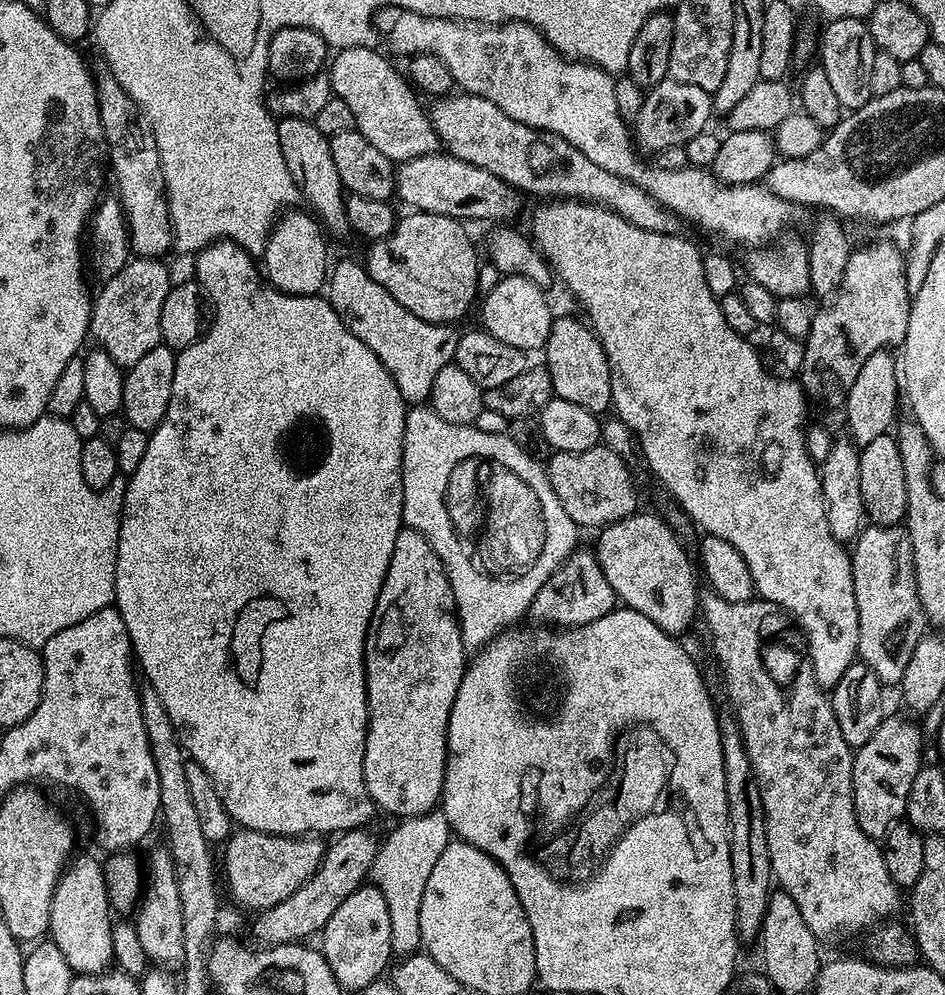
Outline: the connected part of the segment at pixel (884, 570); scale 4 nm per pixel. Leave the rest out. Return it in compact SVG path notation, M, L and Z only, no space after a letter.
M869 523L850 548L854 574L854 598L858 602L859 663L876 675L881 685L899 685L914 654L914 646L929 627L918 598L914 550L907 527Z

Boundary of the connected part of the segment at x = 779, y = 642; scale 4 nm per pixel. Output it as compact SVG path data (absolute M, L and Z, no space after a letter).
M704 590L698 596L698 612L704 616L704 624L708 627L708 636L712 639L712 652L720 663L720 672L724 675L724 692L732 703L730 709L736 725L740 728L742 742L746 746L746 754L750 758L750 766L754 770L754 778L758 782L758 794L762 794L762 810L766 822L766 846L770 850L770 866L775 883L798 905L798 911L806 926L816 936L817 941L840 940L843 936L852 936L855 932L863 933L881 922L887 921L888 916L900 904L901 889L897 888L895 882L890 878L890 870L886 870L886 858L883 847L877 841L871 840L858 826L858 818L854 814L854 798L852 797L852 757L854 755L853 745L848 745L844 737L842 722L834 714L832 701L826 695L825 689L814 678L814 666L808 653L808 639L798 626L790 625L790 617L785 608L779 604L770 602L763 598L753 598L746 602L726 602L726 598L719 596L717 592Z

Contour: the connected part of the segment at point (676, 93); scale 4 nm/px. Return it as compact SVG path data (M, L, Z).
M669 78L645 91L642 108L638 111L634 123L634 140L649 154L666 150L666 146L685 145L690 142L690 138L694 138L694 134L709 127L708 119L713 119L713 116L712 93L701 90L698 86L686 86L686 82Z

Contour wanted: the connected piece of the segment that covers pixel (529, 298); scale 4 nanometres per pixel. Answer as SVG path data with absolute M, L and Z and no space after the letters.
M504 276L488 292L484 300L483 331L489 332L498 342L514 346L525 354L539 353L550 338L554 311L544 297L545 289L524 276Z

